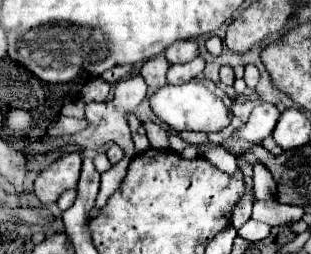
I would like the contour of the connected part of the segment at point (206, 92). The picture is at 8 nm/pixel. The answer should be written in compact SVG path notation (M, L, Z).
M191 79L181 85L165 85L151 97L151 109L173 131L221 131L231 123L231 99L209 79Z

